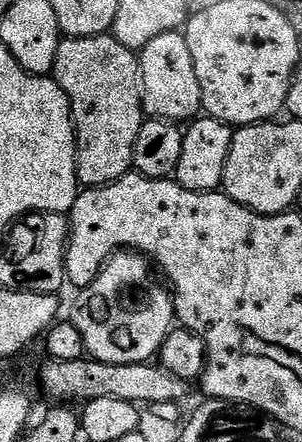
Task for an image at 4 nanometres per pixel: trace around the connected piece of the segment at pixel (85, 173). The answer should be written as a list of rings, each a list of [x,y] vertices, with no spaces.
[[[111,33],[94,37],[61,38],[52,75],[68,95],[72,106],[72,124],[76,127],[76,177],[81,188],[105,187],[133,170],[134,141],[144,120],[144,97],[140,85],[140,61],[137,52],[126,49]]]

